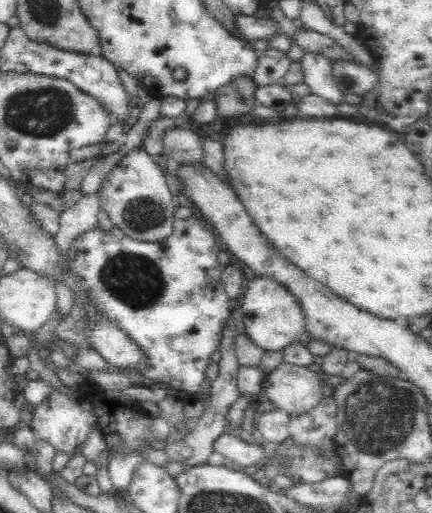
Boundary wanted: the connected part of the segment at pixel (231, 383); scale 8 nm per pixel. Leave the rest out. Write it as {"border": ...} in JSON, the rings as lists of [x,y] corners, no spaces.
{"border":[[[231,313],[228,314],[228,318],[224,320],[224,328],[222,328],[222,336],[220,338],[219,352],[221,359],[218,363],[219,373],[213,380],[210,388],[210,396],[206,400],[205,411],[199,421],[192,427],[191,433],[180,441],[170,445],[166,445],[163,449],[172,461],[182,464],[187,464],[188,467],[206,464],[206,460],[210,454],[212,454],[212,446],[214,446],[214,440],[221,434],[226,432],[225,424],[227,423],[226,416],[228,410],[236,402],[236,399],[240,397],[240,391],[237,387],[237,374],[239,371],[239,362],[237,359],[237,352],[233,345],[234,337],[237,335],[236,327],[234,325]]]}

